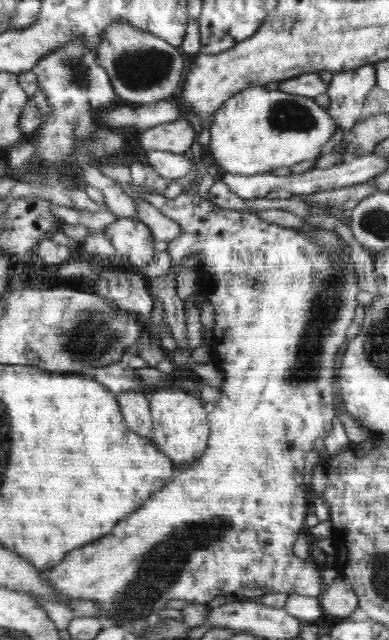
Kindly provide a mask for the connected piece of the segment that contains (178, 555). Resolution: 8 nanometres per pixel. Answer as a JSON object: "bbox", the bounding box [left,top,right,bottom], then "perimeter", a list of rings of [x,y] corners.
{"bbox":[41,184,359,620],"perimeter":[[[130,184],[121,185],[121,190],[131,198],[141,200],[153,205],[163,216],[175,221],[181,227],[183,234],[173,242],[169,242],[166,250],[171,256],[172,264],[176,267],[189,254],[197,254],[202,266],[202,278],[199,288],[206,299],[211,301],[215,309],[215,324],[212,329],[212,347],[215,357],[213,363],[223,371],[224,382],[220,390],[219,401],[209,407],[208,422],[210,436],[208,446],[198,459],[191,465],[178,470],[170,479],[168,486],[164,486],[157,495],[153,495],[153,501],[149,499],[143,507],[139,507],[129,519],[117,523],[117,527],[99,539],[97,543],[85,545],[77,551],[71,551],[59,565],[55,565],[49,571],[41,571],[41,576],[53,586],[55,594],[67,598],[67,600],[89,600],[97,602],[101,606],[101,614],[111,620],[125,620],[127,618],[154,619],[154,613],[163,609],[169,599],[184,599],[191,604],[208,604],[215,597],[232,595],[238,599],[250,599],[269,595],[277,592],[288,595],[304,595],[318,597],[325,588],[321,574],[317,571],[317,565],[311,559],[304,560],[293,554],[293,545],[303,529],[307,529],[305,519],[307,517],[307,494],[304,479],[304,461],[307,450],[312,449],[317,439],[325,439],[329,431],[333,429],[333,419],[338,412],[335,409],[335,391],[337,370],[335,369],[336,353],[348,341],[347,329],[355,319],[357,309],[357,294],[359,294],[359,279],[355,272],[355,262],[351,259],[351,245],[341,240],[343,244],[343,259],[329,258],[329,254],[322,247],[308,239],[306,231],[277,227],[275,223],[265,222],[255,213],[246,211],[234,211],[220,209],[210,201],[204,201],[198,193],[181,193],[176,199],[167,199],[164,195],[150,194],[137,190]]]}

